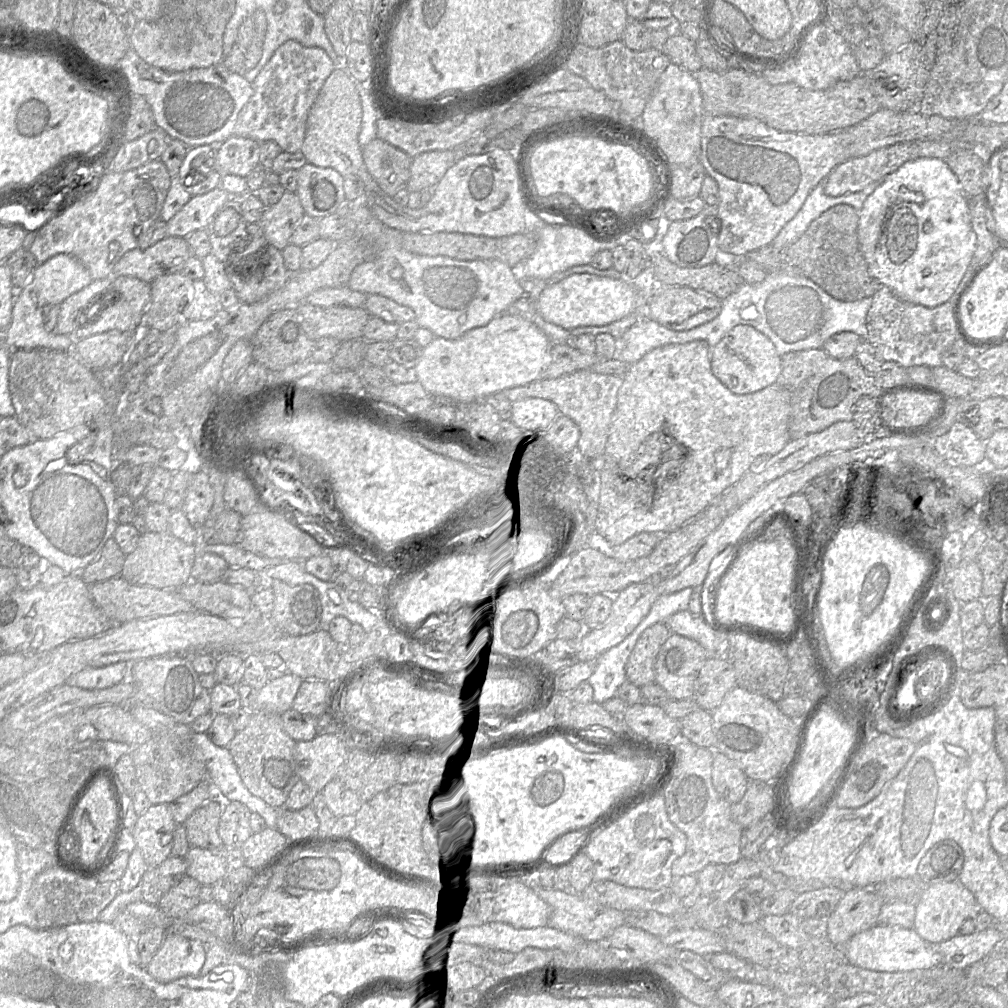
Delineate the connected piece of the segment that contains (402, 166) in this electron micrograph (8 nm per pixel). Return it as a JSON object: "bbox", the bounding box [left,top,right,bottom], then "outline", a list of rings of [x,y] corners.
{"bbox":[362,138,412,197],"outline":[[[376,138],[362,148],[366,168],[380,188],[390,197],[406,186],[412,159],[404,151]]]}

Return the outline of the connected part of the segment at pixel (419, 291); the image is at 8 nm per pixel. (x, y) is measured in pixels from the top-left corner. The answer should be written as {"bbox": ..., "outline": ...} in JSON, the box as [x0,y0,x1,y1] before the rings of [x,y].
{"bbox":[347,248,524,339],"outline":[[[402,248],[382,250],[373,260],[358,265],[347,285],[352,290],[382,295],[410,307],[415,312],[419,327],[427,328],[435,337],[444,339],[457,339],[470,329],[487,325],[505,313],[524,293],[517,271],[500,260],[456,260],[446,256],[418,255]]]}

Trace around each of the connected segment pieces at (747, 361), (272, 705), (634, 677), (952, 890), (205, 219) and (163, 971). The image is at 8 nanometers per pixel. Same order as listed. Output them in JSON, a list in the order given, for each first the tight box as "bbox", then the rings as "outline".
[{"bbox":[711,325,781,394],"outline":[[[737,325],[711,348],[714,376],[734,394],[757,392],[778,381],[781,357],[771,340],[748,325]]]},{"bbox":[256,672,302,715],"outline":[[[288,672],[280,678],[268,681],[258,690],[256,711],[268,711],[280,715],[288,711],[292,708],[302,682],[301,677]]]},{"bbox":[626,623,671,688],"outline":[[[656,623],[639,636],[626,663],[626,680],[641,688],[655,683],[654,664],[661,646],[671,634],[665,623]]]},{"bbox":[913,881,978,945],"outline":[[[958,881],[926,885],[914,903],[916,915],[913,928],[931,945],[939,944],[959,934],[962,923],[967,918],[974,917],[978,911],[974,895]]]},{"bbox":[167,188,230,238],"outline":[[[215,188],[191,199],[167,221],[167,236],[187,238],[199,229],[207,229],[211,218],[230,196],[223,188]]]},{"bbox":[146,933,207,982],"outline":[[[168,933],[146,970],[160,982],[197,976],[204,965],[207,946],[175,933]]]}]

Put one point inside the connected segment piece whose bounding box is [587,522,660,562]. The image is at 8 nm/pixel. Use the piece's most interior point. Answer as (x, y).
(641, 545)

